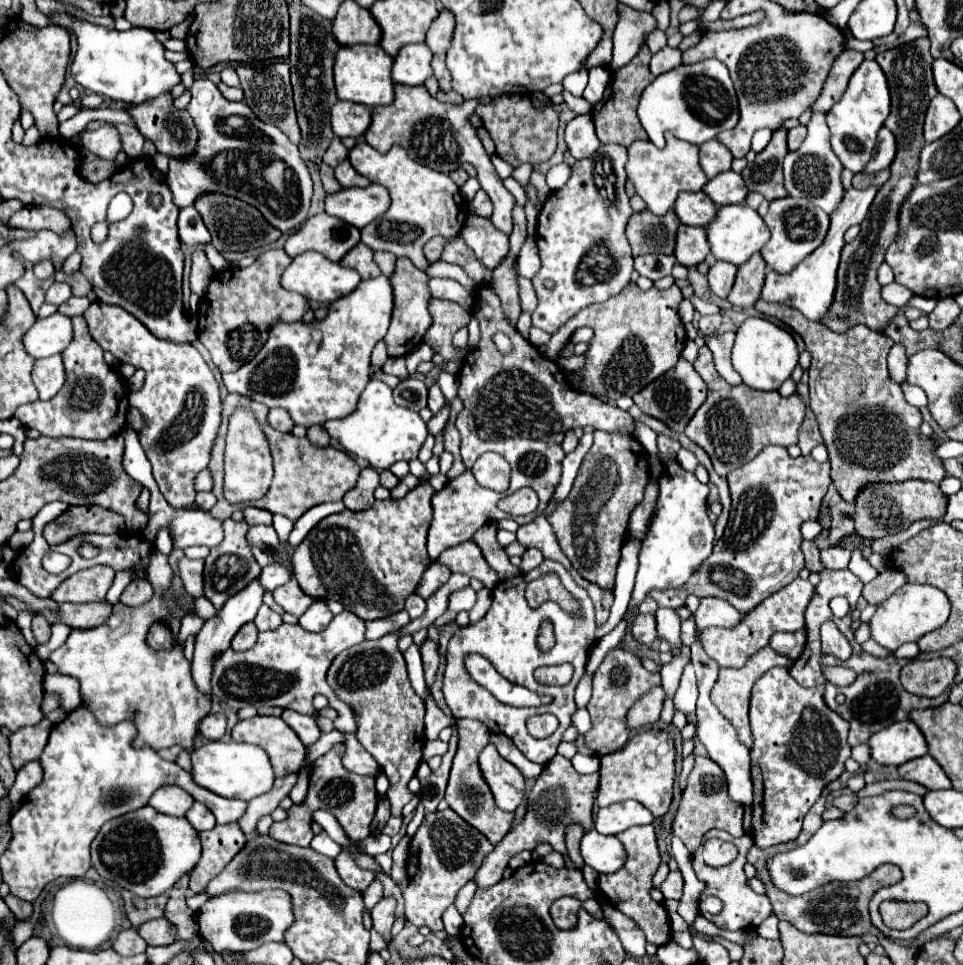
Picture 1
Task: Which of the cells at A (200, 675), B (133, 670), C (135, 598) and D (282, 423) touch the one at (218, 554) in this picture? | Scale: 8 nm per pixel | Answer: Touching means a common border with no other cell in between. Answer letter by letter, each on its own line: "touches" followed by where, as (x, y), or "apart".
A: touches (237, 592)
B: apart
C: apart
D: apart

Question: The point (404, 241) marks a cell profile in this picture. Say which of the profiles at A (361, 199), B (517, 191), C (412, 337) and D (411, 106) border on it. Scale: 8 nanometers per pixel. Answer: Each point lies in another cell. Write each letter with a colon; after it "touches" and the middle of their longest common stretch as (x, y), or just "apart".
A: touches (386, 209)
B: apart
C: touches (412, 262)
D: touches (406, 154)

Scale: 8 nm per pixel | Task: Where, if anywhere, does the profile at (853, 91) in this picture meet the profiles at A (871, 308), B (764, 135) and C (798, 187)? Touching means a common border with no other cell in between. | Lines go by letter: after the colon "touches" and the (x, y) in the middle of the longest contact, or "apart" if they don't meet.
A: touches (888, 88)
B: apart
C: touches (830, 143)

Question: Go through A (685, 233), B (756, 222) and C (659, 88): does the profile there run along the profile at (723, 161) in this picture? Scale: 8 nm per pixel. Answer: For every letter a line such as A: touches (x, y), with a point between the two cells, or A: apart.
A: apart
B: apart
C: touches (707, 140)

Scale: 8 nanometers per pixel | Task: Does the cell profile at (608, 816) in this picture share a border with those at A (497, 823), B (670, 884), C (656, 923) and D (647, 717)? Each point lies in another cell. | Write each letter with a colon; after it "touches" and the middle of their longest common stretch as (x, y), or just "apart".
A: apart
B: apart
C: touches (633, 826)
D: apart

